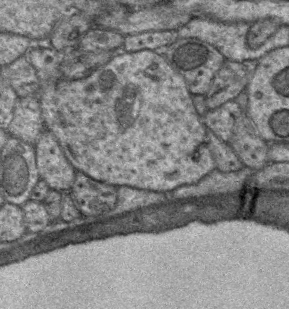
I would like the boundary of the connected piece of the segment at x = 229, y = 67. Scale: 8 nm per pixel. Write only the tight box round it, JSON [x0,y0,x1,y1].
[205,60,258,110]

